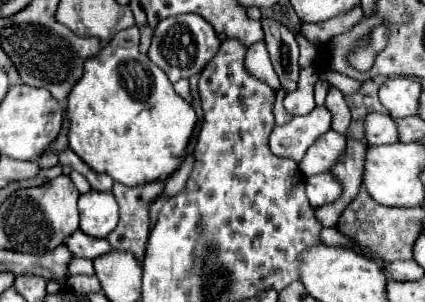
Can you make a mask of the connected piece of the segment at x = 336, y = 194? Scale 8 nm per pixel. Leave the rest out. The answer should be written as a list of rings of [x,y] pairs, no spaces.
[[[333,173],[313,175],[305,183],[307,183],[307,197],[313,207],[321,207],[321,205],[327,205],[329,201],[339,199],[343,191],[343,185],[337,181]]]

